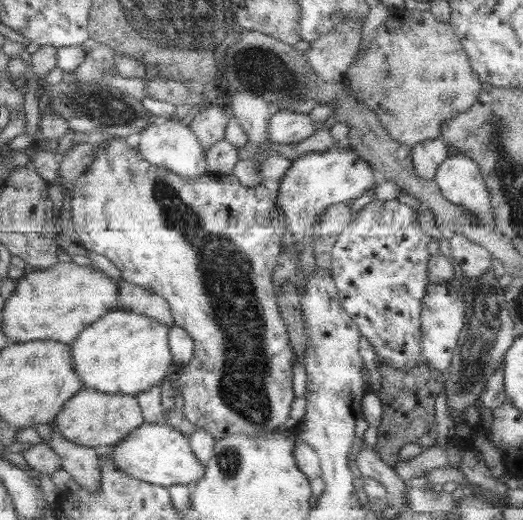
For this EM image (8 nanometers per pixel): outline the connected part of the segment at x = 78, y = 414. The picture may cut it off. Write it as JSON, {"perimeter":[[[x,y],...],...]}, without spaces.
{"perimeter":[[[82,388],[65,403],[55,422],[58,432],[72,443],[91,448],[109,448],[140,429],[145,419],[137,396]]]}

